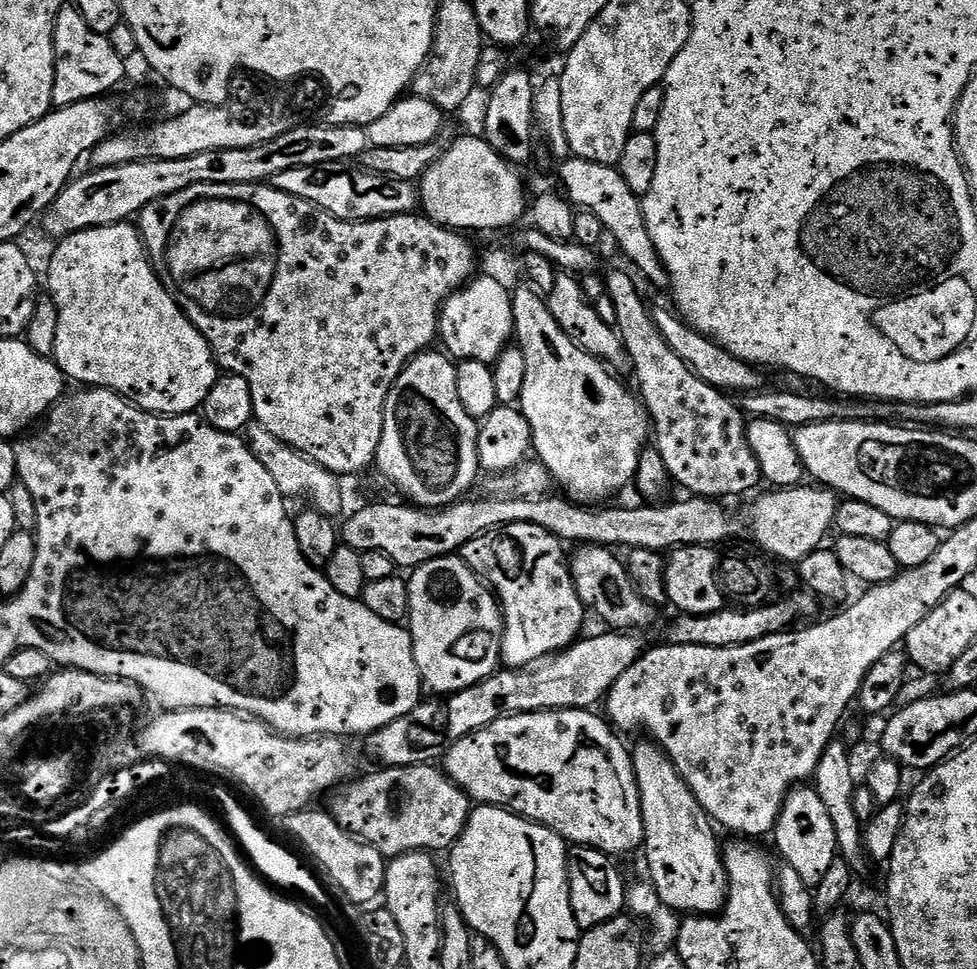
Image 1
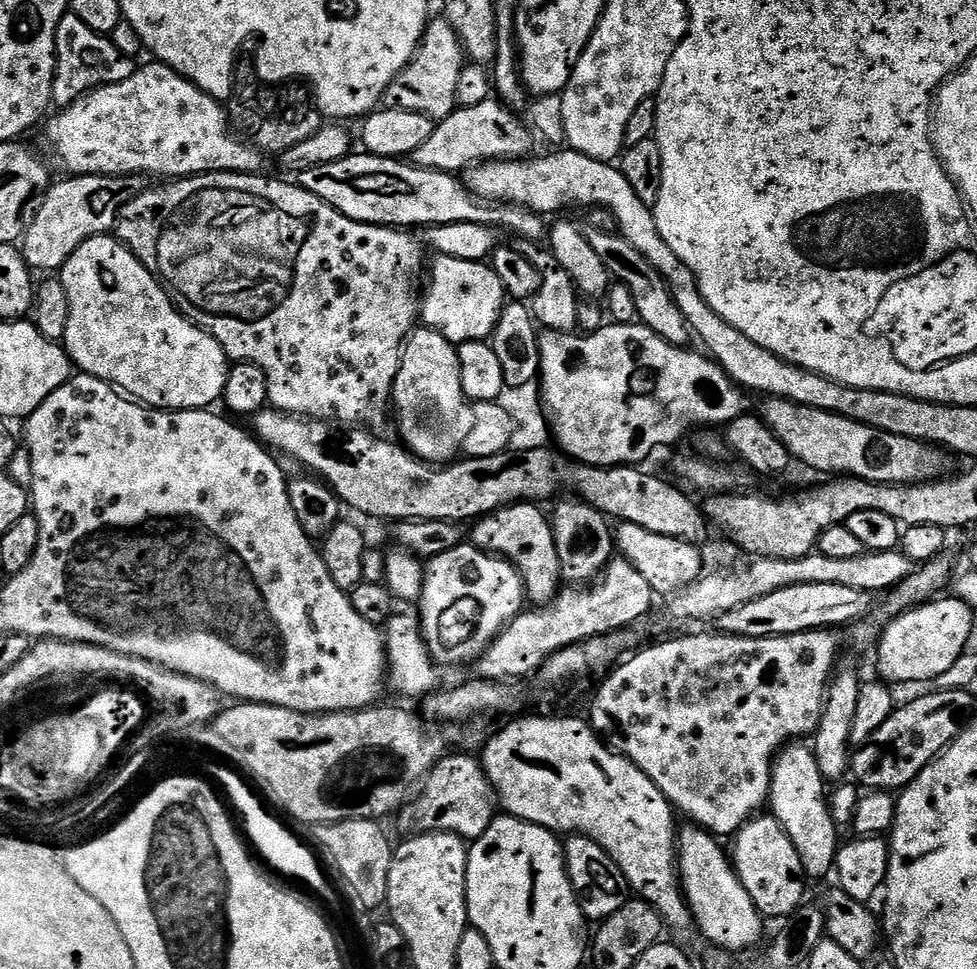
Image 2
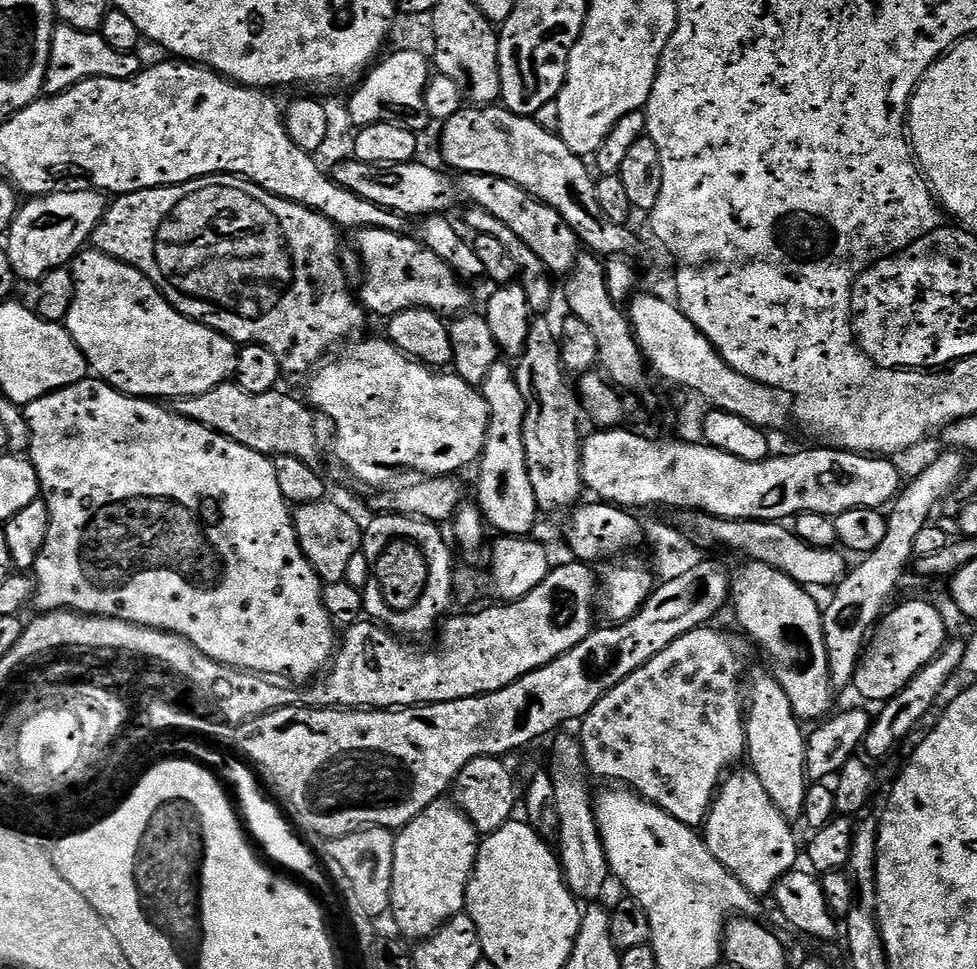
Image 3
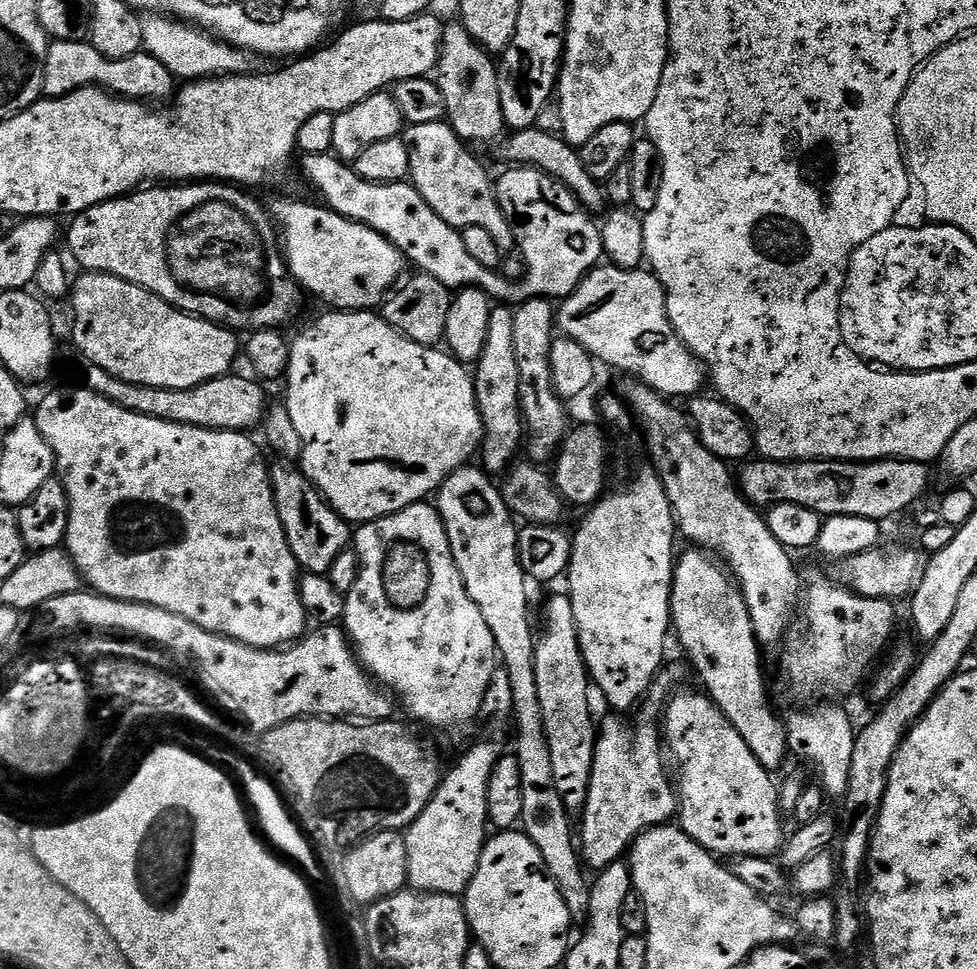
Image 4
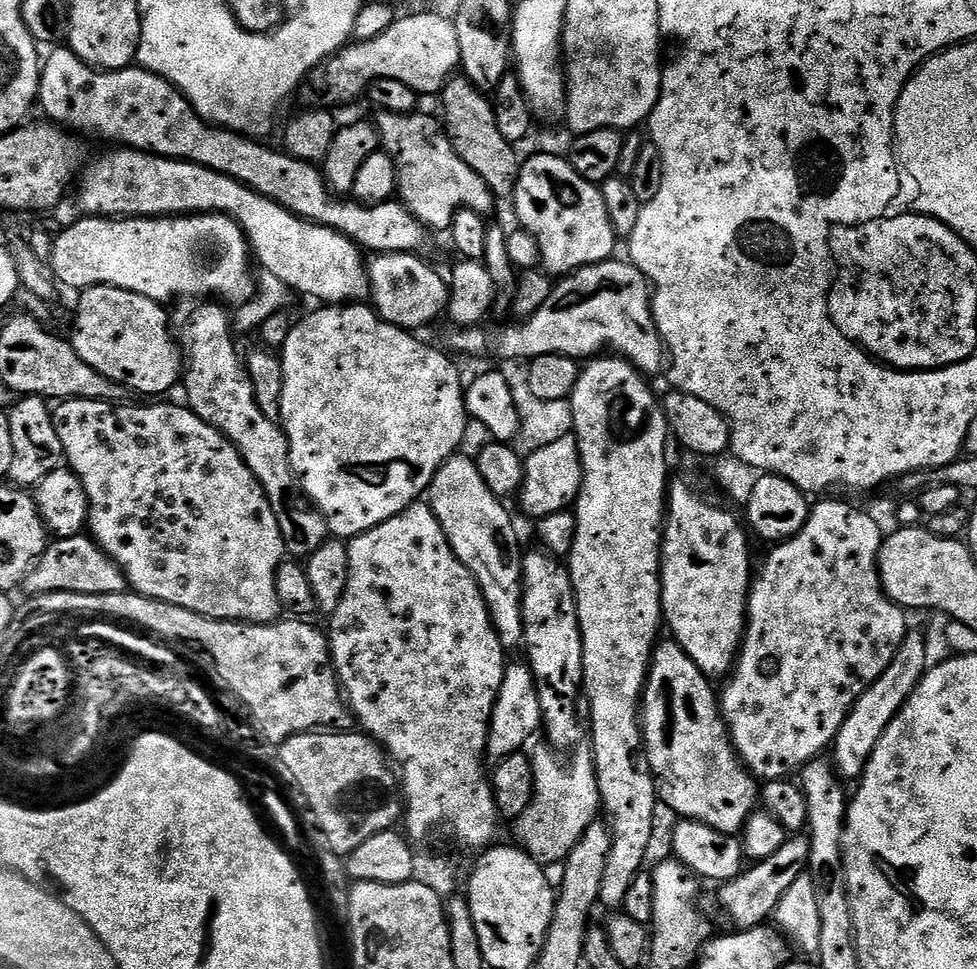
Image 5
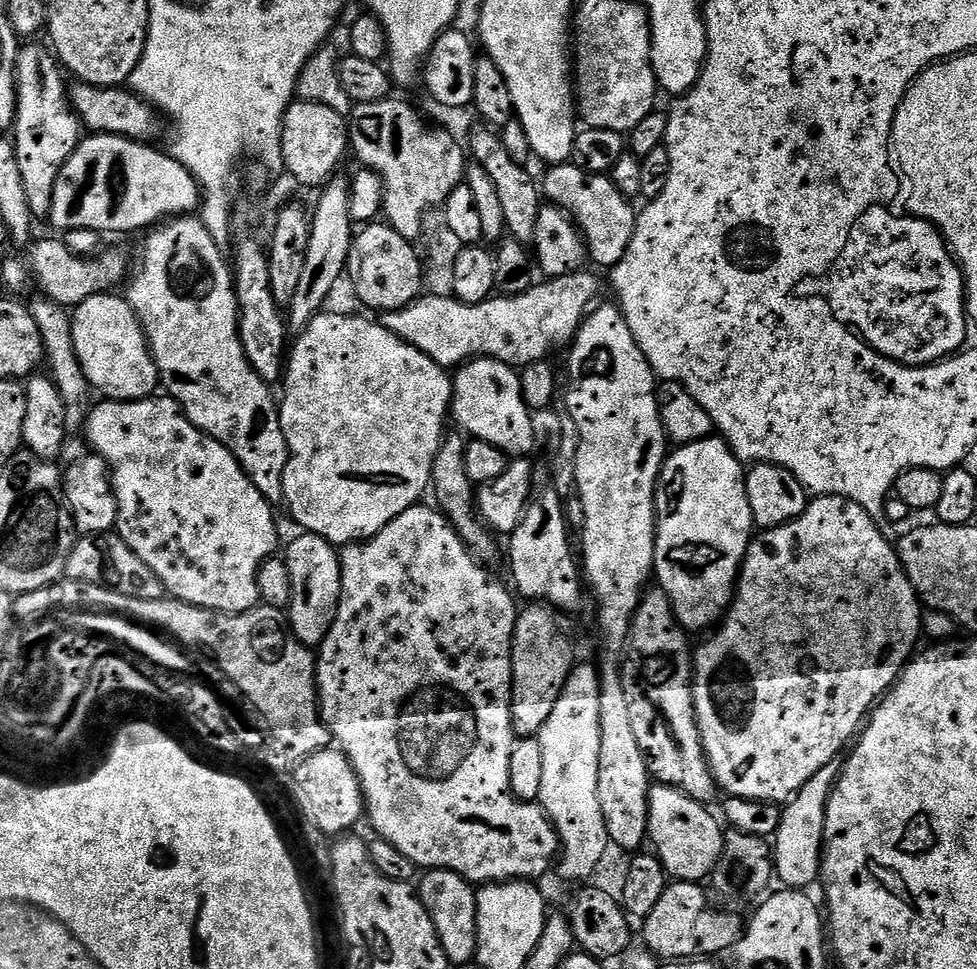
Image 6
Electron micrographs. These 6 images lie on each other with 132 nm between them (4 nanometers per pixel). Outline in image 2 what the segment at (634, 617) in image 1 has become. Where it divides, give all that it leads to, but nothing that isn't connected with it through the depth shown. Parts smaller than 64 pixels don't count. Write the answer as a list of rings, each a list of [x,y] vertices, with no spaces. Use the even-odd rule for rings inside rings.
[[[564,498],[550,512],[552,537],[558,554],[560,578],[568,586],[584,586],[597,579],[607,566],[614,552],[614,536],[609,521],[598,510],[594,510],[579,498]]]

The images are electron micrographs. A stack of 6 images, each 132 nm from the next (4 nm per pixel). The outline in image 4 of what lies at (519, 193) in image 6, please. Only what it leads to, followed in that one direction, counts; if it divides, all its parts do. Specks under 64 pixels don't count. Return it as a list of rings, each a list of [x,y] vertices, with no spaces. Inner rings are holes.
[[[463,22],[444,24],[444,37],[440,43],[440,57],[436,63],[434,79],[438,90],[442,90],[443,100],[446,101],[446,122],[460,140],[477,146],[476,144],[488,144],[491,140],[499,141],[505,135],[497,61],[493,53],[487,52],[469,34]]]

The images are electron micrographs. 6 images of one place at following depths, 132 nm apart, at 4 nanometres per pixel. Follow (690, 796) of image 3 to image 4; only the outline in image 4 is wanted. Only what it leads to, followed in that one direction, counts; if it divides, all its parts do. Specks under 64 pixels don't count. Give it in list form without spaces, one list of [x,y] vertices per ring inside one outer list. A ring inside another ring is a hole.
[[[670,664],[661,667],[660,671],[656,673],[656,678],[652,682],[652,687],[648,689],[648,695],[643,701],[642,707],[635,713],[635,716],[637,716],[633,724],[628,721],[628,718],[620,714],[608,714],[612,716],[606,717],[604,721],[602,719],[599,721],[596,733],[596,753],[592,763],[588,797],[584,803],[582,813],[584,821],[581,824],[579,821],[578,824],[578,851],[583,863],[589,869],[599,870],[617,863],[631,849],[632,843],[635,842],[638,836],[641,836],[642,833],[647,832],[650,828],[667,825],[671,821],[668,819],[671,816],[673,819],[677,815],[678,792],[670,779],[669,769],[668,772],[664,769],[666,752],[662,747],[662,728],[660,723],[662,709],[665,707],[670,693],[677,687],[675,684],[683,678],[684,668],[680,664]]]

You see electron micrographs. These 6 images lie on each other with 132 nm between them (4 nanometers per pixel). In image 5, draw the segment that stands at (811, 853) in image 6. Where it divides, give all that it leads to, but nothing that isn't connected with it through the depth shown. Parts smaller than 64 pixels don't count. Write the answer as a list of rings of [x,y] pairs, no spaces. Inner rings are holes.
[[[916,630],[909,631],[907,638],[898,646],[898,654],[886,666],[886,670],[876,681],[854,702],[854,706],[849,710],[848,717],[842,722],[835,740],[830,745],[830,759],[836,766],[836,775],[841,781],[856,782],[861,779],[874,754],[874,746],[886,734],[886,726],[902,710],[902,706],[914,694],[918,682],[928,671],[930,659],[928,660],[928,644],[924,641],[924,636]]]

